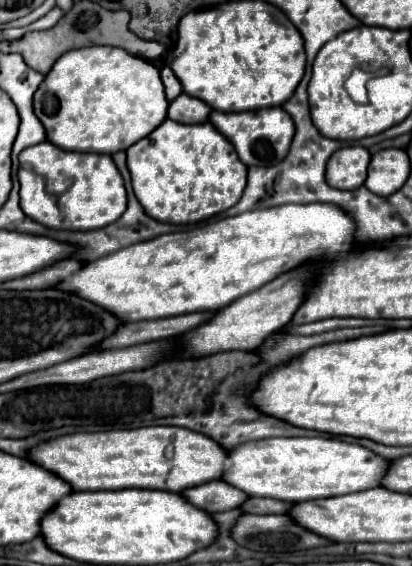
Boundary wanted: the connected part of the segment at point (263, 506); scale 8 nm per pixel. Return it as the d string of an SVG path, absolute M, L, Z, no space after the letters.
M248 498L244 506L240 506L242 512L248 514L284 514L292 504L272 498Z

